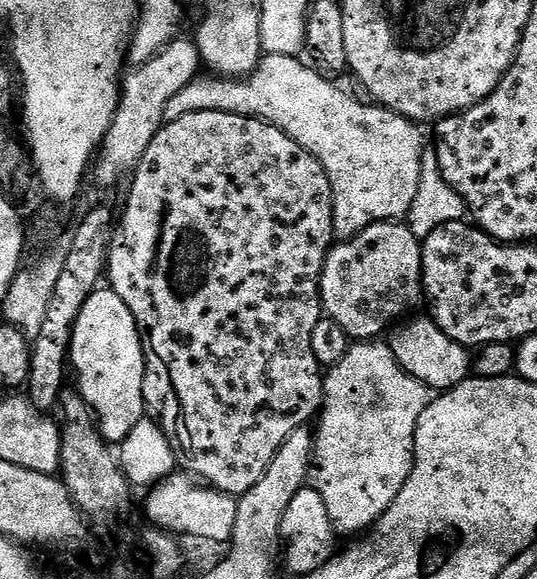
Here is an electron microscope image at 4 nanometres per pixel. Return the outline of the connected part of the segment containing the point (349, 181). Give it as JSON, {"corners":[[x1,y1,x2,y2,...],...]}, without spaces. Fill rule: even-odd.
{"corners":[[264,54,259,60,258,67,246,77,210,77,211,79,203,79,204,77,196,77,191,83,186,85,185,89,181,89,179,93,174,94,173,99,165,105,164,120,168,123,177,121,177,117,185,117,185,113,201,113,202,111,224,111,225,113,237,113,238,115,248,115,254,119,264,119,266,123,271,123,277,129,281,129,289,137,293,137,293,141,297,141,297,145,301,145,310,155,317,157,317,161,321,161,321,165,325,169,325,173,329,177,329,185,331,186,331,196,333,197,333,229,335,230,336,240,342,241,353,238,357,233,361,233,369,225,374,223,385,223,388,221,402,220,410,213,410,206,413,205,413,199,417,194,418,183,421,181,421,157,425,150,423,144,423,135,420,124,406,119,404,115,398,115,395,111,389,111,385,107,372,105,370,102,362,103,359,99,354,99,351,95,346,95,337,82,332,81,328,76,318,73,313,66,306,62,298,63,300,60,294,55,269,55]]}

